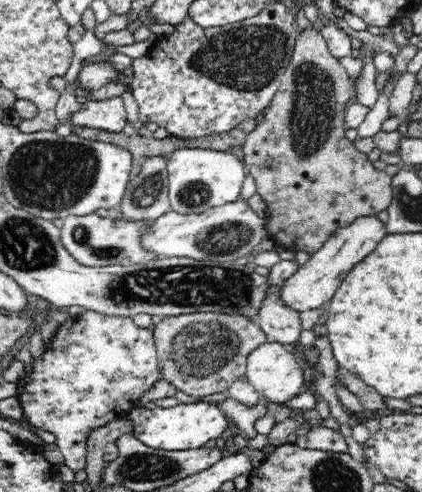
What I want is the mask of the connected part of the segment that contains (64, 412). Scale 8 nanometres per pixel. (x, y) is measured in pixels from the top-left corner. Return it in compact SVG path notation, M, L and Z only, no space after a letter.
M93 311L69 317L61 324L42 355L34 360L26 347L17 352L16 360L26 365L26 375L19 381L22 390L18 400L23 408L26 425L49 432L56 437L55 444L64 456L65 465L75 473L85 470L87 458L86 442L92 430L109 422L124 419L139 405L144 392L161 379L161 368L153 332L138 328L132 317L105 316Z

